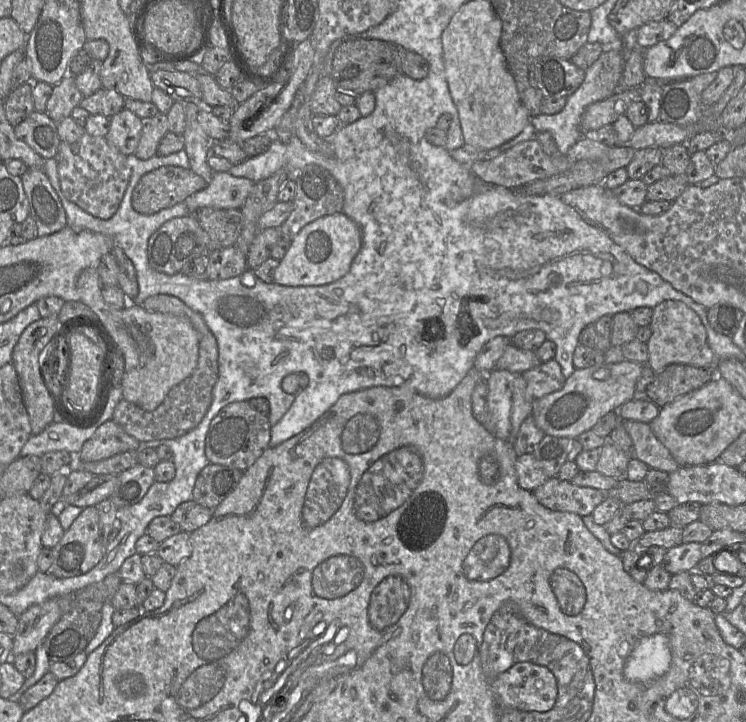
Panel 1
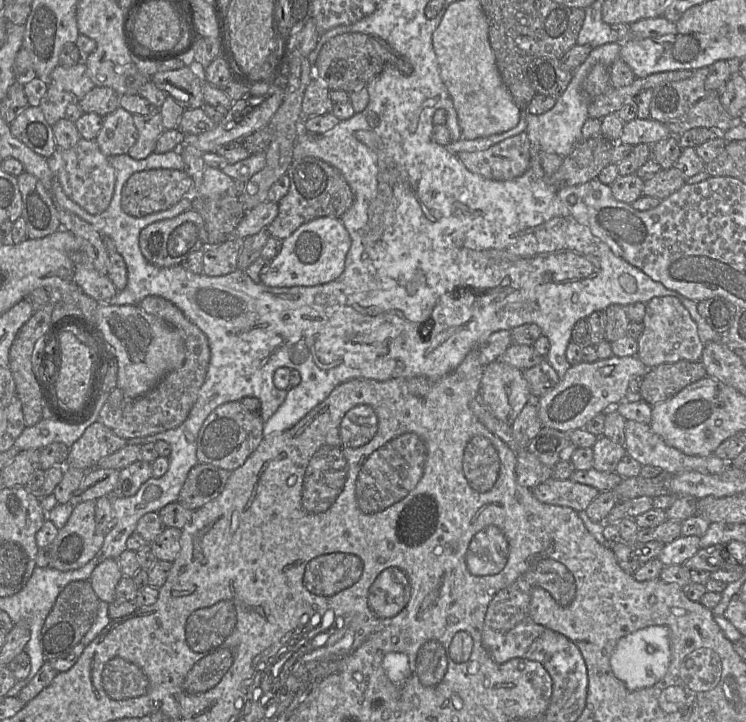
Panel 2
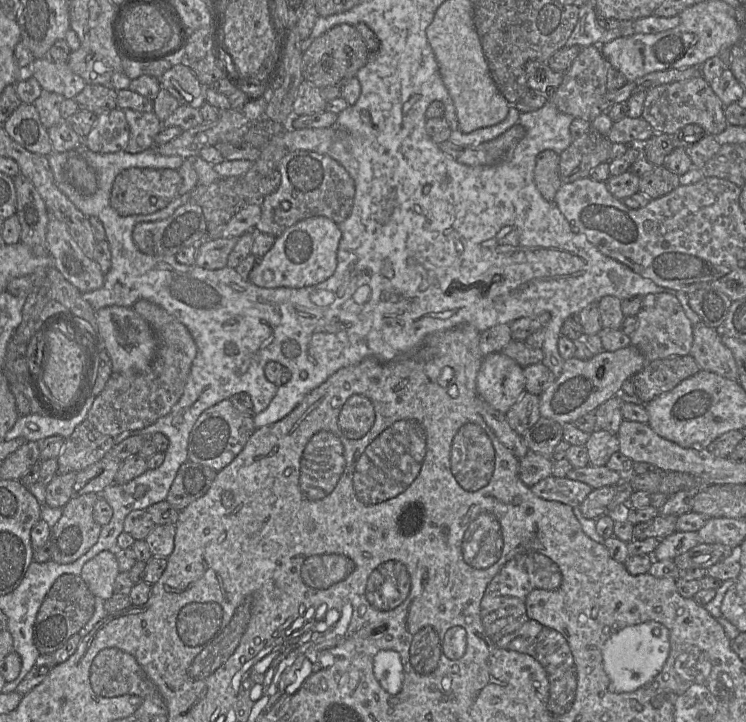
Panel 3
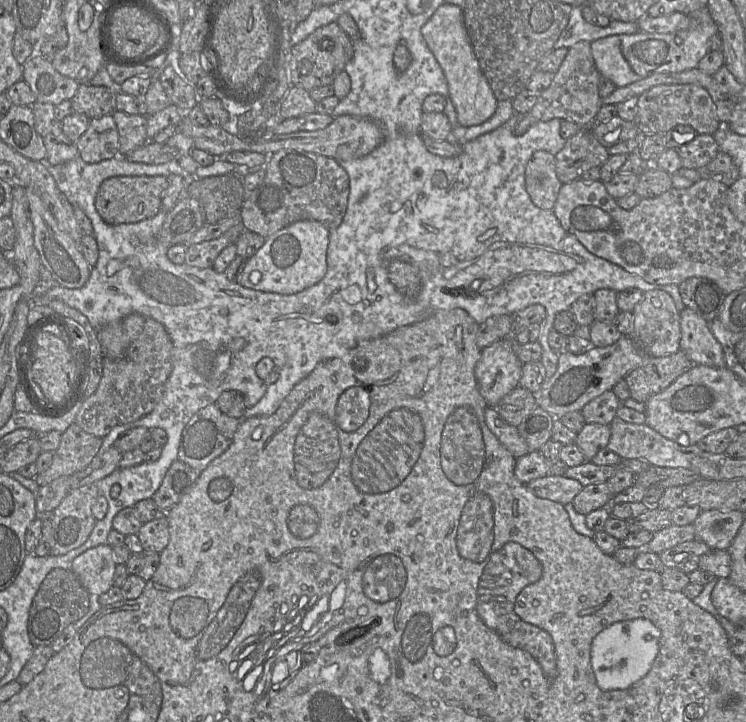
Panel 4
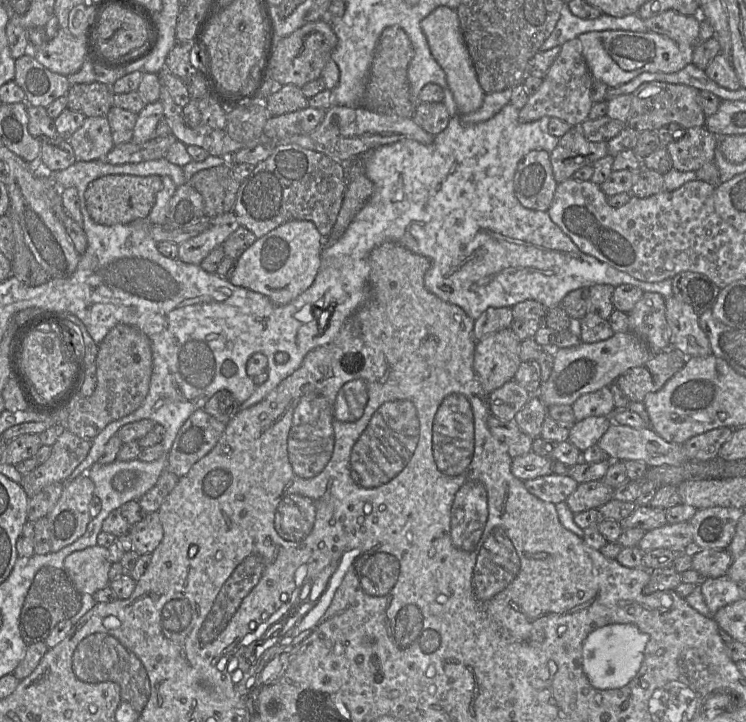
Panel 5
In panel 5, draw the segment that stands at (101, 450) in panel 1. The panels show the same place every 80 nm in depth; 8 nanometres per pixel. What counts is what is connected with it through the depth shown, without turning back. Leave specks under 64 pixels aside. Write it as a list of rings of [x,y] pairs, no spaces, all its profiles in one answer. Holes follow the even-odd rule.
[[[65,429],[51,447],[49,458],[33,471],[23,474],[20,482],[29,498],[42,488],[57,482],[66,482],[85,460],[92,440],[83,439]]]

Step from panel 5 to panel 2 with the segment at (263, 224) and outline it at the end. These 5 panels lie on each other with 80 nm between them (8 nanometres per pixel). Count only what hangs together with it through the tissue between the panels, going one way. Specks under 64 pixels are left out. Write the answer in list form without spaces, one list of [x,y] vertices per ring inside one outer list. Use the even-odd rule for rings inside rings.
[[[314,157],[293,159],[286,175],[290,180],[289,191],[278,202],[277,217],[266,228],[272,237],[284,240],[302,224],[319,217],[341,218],[354,201],[354,194],[343,175],[320,159]]]

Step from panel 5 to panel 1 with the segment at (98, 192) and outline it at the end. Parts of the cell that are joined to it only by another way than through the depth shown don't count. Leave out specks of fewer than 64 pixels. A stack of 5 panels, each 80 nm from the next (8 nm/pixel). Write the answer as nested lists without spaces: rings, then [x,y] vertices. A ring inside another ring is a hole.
[[[162,166],[140,178],[131,204],[136,212],[151,215],[184,202],[207,186],[208,182],[190,168]]]

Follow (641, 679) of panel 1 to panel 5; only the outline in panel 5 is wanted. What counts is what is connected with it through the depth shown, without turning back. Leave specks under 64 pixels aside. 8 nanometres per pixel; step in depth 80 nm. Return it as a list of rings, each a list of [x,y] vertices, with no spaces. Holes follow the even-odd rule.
[[[612,624],[591,632],[583,643],[583,671],[598,689],[621,688],[638,673],[644,658],[649,635],[633,624]]]

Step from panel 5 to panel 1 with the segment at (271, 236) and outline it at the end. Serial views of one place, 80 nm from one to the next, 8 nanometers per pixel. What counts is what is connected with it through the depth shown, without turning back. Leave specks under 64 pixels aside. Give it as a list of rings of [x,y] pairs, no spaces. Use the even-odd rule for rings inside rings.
[[[343,212],[327,215],[304,226],[291,240],[274,273],[273,283],[284,286],[319,286],[346,275],[362,246],[360,227]]]

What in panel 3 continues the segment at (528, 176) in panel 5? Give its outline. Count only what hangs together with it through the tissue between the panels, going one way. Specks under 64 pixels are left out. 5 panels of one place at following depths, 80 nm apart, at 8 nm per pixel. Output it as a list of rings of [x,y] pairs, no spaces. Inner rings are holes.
[[[551,150],[537,155],[534,181],[537,189],[547,201],[555,201],[556,193],[562,186],[559,176],[560,156]]]

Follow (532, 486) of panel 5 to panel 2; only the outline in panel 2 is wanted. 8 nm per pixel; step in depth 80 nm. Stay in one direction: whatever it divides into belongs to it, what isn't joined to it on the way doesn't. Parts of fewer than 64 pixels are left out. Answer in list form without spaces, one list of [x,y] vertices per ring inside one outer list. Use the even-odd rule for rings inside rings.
[[[549,477],[531,490],[534,496],[545,504],[569,507],[577,512],[585,512],[600,493],[592,486],[554,477]]]

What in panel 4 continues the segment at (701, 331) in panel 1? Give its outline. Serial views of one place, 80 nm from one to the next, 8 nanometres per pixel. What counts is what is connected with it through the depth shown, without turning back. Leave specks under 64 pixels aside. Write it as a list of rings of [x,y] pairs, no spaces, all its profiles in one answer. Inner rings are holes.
[[[662,290],[644,292],[642,300],[635,305],[632,315],[630,337],[649,358],[667,356],[680,351],[680,311],[667,292]]]

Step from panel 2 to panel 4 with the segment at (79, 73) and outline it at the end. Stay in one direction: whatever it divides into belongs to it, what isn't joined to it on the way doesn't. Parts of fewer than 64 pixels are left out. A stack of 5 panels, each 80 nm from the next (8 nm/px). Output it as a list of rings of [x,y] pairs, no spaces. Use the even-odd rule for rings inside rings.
[[[34,53],[22,65],[22,79],[27,82],[36,97],[36,101],[57,105],[70,100],[80,83],[60,74],[51,60],[39,53]]]

